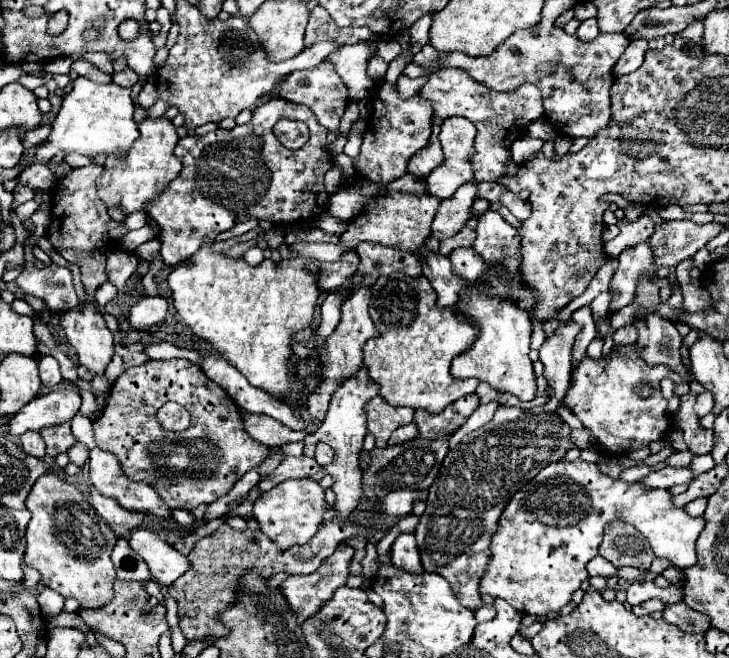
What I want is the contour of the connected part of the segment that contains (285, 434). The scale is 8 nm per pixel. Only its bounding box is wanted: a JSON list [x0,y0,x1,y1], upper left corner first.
[244,414,311,446]

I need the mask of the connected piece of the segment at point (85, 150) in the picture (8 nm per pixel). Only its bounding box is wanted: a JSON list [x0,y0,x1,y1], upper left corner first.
[32,76,138,162]

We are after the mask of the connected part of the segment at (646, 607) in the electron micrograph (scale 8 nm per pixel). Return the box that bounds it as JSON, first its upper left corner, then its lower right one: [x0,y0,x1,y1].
[632,600,666,616]

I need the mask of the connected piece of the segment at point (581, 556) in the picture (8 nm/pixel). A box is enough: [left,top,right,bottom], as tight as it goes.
[480,460,704,616]

